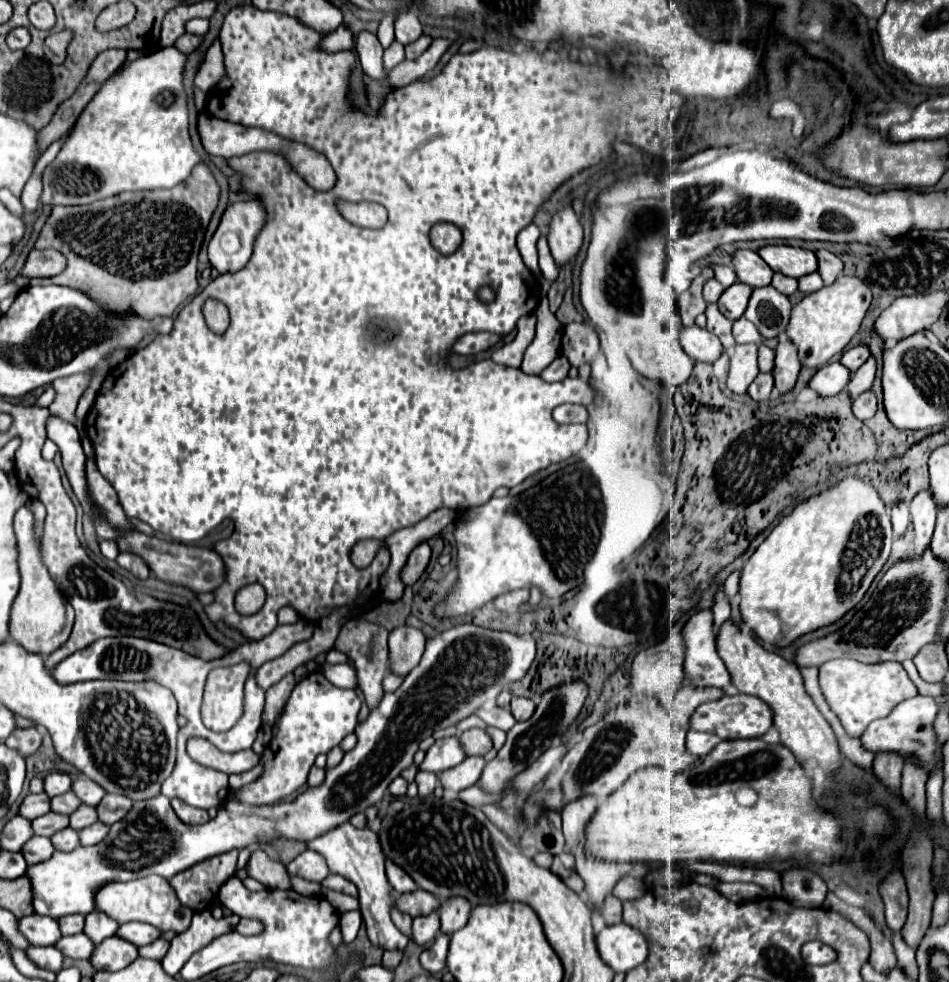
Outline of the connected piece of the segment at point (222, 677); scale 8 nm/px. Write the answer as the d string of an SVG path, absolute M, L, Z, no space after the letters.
M250 663L234 667L216 667L210 671L204 687L202 721L212 731L230 729L240 719L242 691L250 673Z

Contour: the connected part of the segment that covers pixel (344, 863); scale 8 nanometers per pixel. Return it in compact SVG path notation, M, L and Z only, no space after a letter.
M344 823L330 833L314 839L308 843L312 851L318 851L324 855L330 873L338 873L346 879L350 879L360 893L360 913L366 923L368 939L374 947L380 947L384 951L404 951L408 945L408 937L404 937L396 925L392 925L390 909L392 909L392 887L384 873L384 853L380 847L380 839L370 829L356 829L350 823Z

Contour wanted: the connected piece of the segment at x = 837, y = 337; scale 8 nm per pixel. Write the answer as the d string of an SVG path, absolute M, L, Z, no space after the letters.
M840 275L832 285L806 295L792 307L788 323L788 337L796 341L800 361L804 367L822 367L828 359L840 353L856 335L868 307L872 303L872 289L858 277Z

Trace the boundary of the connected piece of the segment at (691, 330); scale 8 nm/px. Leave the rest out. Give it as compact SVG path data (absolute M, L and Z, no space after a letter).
M684 327L680 333L680 345L682 349L696 361L714 363L722 355L722 343L714 337L708 329L700 327Z

